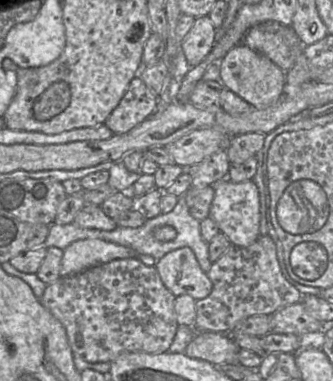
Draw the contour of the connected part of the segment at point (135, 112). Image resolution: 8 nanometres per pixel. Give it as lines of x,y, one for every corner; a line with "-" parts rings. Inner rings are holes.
139,77
130,82
118,106
104,122
114,135
134,129
155,112
158,96

